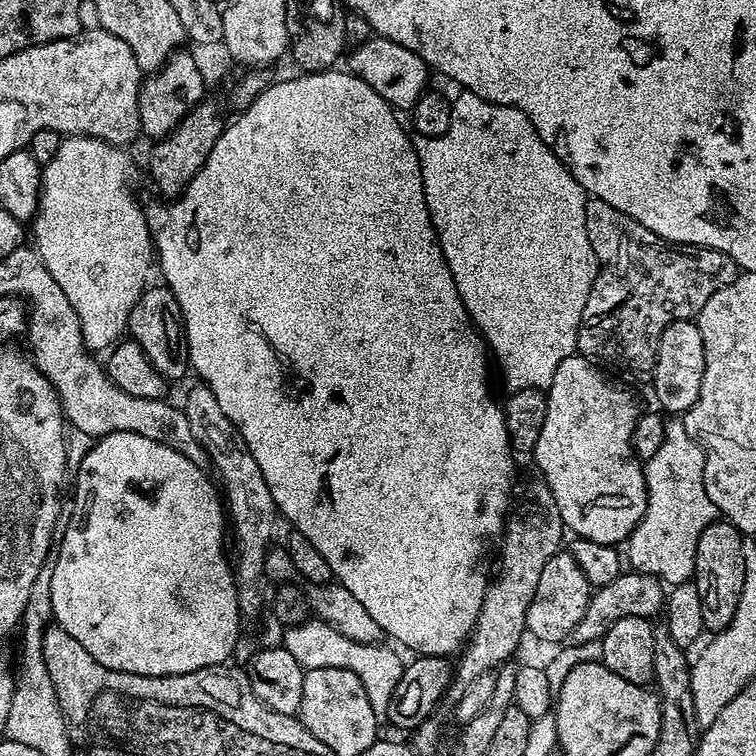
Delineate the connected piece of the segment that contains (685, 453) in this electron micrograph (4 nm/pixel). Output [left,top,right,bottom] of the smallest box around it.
[626,419,718,585]

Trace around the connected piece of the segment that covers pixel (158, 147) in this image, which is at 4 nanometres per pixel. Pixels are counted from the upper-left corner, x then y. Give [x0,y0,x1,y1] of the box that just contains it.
[148,98,226,197]

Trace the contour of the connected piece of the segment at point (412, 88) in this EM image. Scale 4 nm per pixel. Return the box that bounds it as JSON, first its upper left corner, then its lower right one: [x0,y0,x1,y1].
[347,35,429,110]

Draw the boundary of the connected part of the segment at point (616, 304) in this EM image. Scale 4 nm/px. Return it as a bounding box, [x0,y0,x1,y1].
[576,198,736,381]

